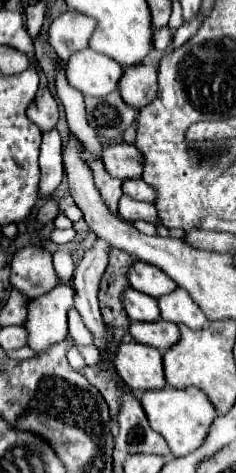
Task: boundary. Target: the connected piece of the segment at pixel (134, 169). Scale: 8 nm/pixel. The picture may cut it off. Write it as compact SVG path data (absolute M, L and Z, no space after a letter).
M116 141L102 153L106 171L116 179L140 179L142 177L142 153L134 143Z

